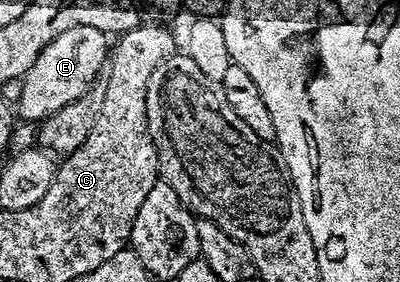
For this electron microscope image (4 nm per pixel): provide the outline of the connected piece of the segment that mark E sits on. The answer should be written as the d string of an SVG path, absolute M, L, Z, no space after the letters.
M77 26L73 30L65 30L33 62L33 66L23 77L21 96L17 101L17 112L20 117L34 122L42 122L52 116L61 106L69 106L87 87L95 81L95 77L104 71L109 60L109 37L101 30L93 30L93 26Z

